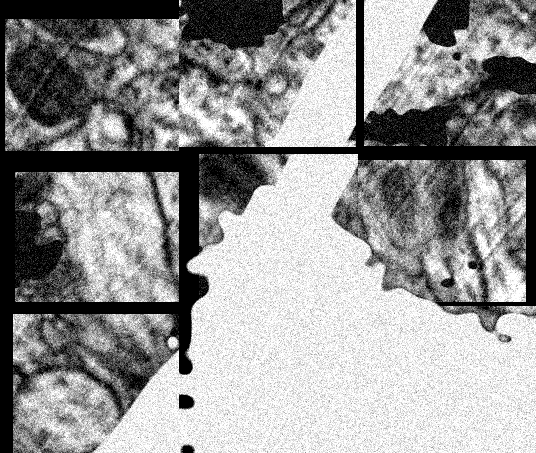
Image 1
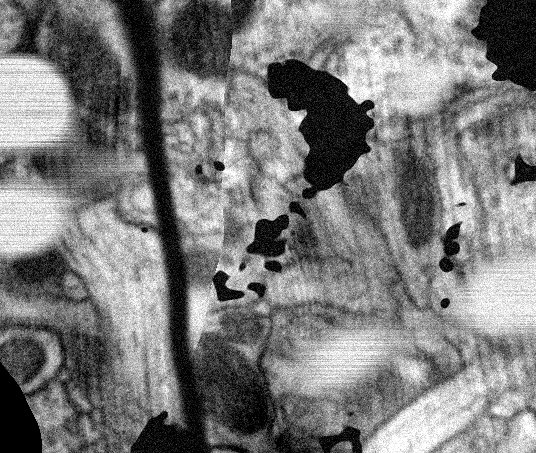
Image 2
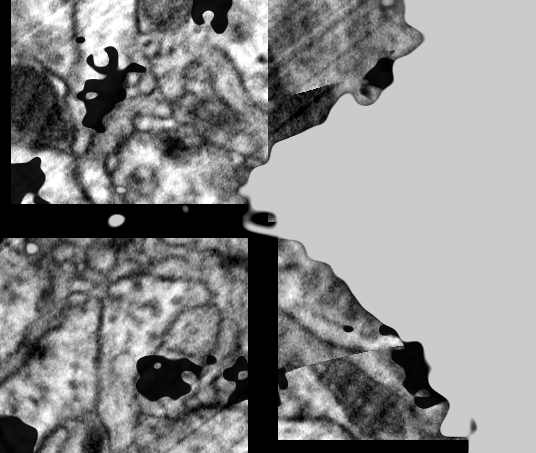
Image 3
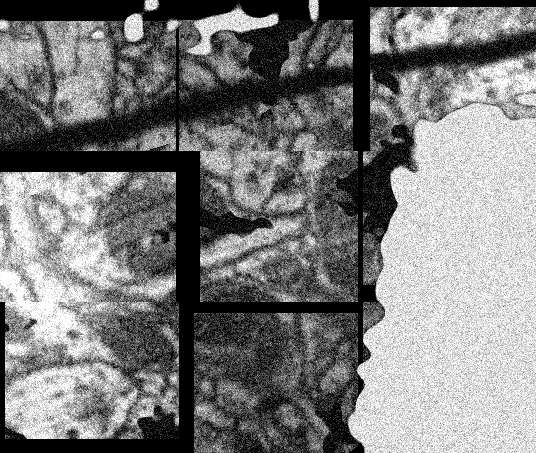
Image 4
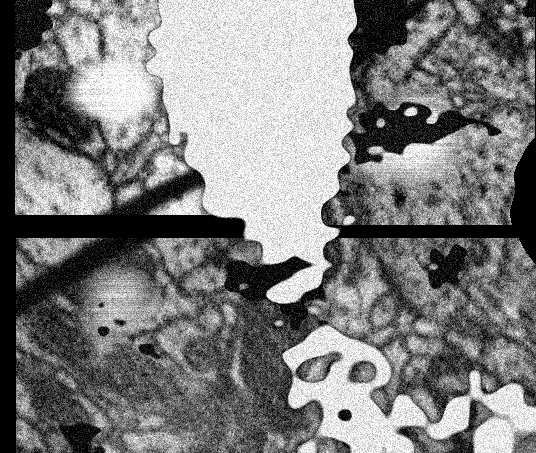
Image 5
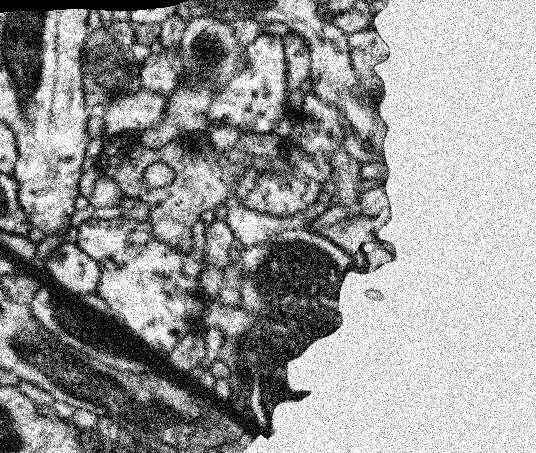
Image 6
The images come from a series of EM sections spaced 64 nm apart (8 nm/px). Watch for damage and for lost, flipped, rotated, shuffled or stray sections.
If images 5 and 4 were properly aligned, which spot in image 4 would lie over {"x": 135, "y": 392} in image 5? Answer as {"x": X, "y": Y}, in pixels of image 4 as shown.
{"x": 215, "y": 332}

